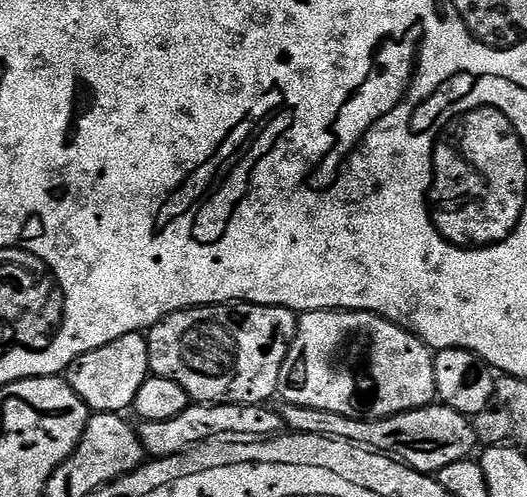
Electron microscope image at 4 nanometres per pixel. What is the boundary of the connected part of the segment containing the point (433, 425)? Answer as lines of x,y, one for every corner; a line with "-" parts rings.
442,403
426,405
424,409
410,409
404,413
398,413
392,417
386,417
380,421
358,421
341,415
333,415
333,411
317,411
313,407
301,407
300,405
284,404
281,409
284,426
292,433
312,433
318,437
334,437
341,441
350,441
353,445
362,445
363,448
384,455
390,455
411,466
419,473
428,475
438,474
441,467
449,467
449,463
466,461
477,449
475,439
475,426
463,413
453,411

